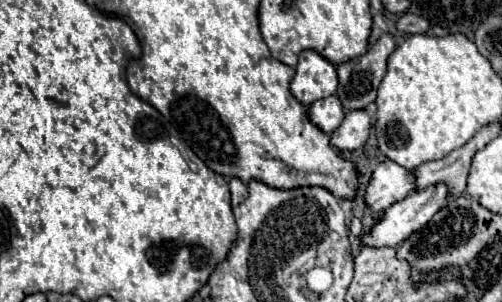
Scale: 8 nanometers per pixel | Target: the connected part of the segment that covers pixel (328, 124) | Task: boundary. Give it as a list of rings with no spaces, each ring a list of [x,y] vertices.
[[[327,96],[309,106],[309,120],[325,134],[331,134],[341,124],[343,118],[345,118],[345,110],[341,108],[337,96]]]

